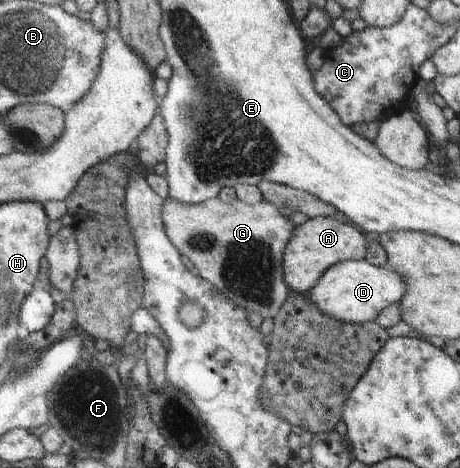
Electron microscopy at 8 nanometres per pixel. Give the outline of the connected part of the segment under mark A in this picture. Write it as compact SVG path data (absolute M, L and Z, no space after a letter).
M313 217L296 226L283 253L283 276L291 292L307 294L319 277L334 264L346 260L363 260L370 237L351 222L341 218Z

